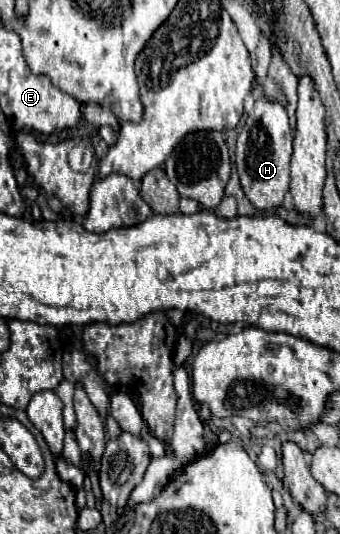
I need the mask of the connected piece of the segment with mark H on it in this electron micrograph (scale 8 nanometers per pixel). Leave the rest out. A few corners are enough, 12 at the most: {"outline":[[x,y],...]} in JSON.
{"outline":[[255,101],[235,165],[257,211],[283,205],[293,133],[285,107]]}

